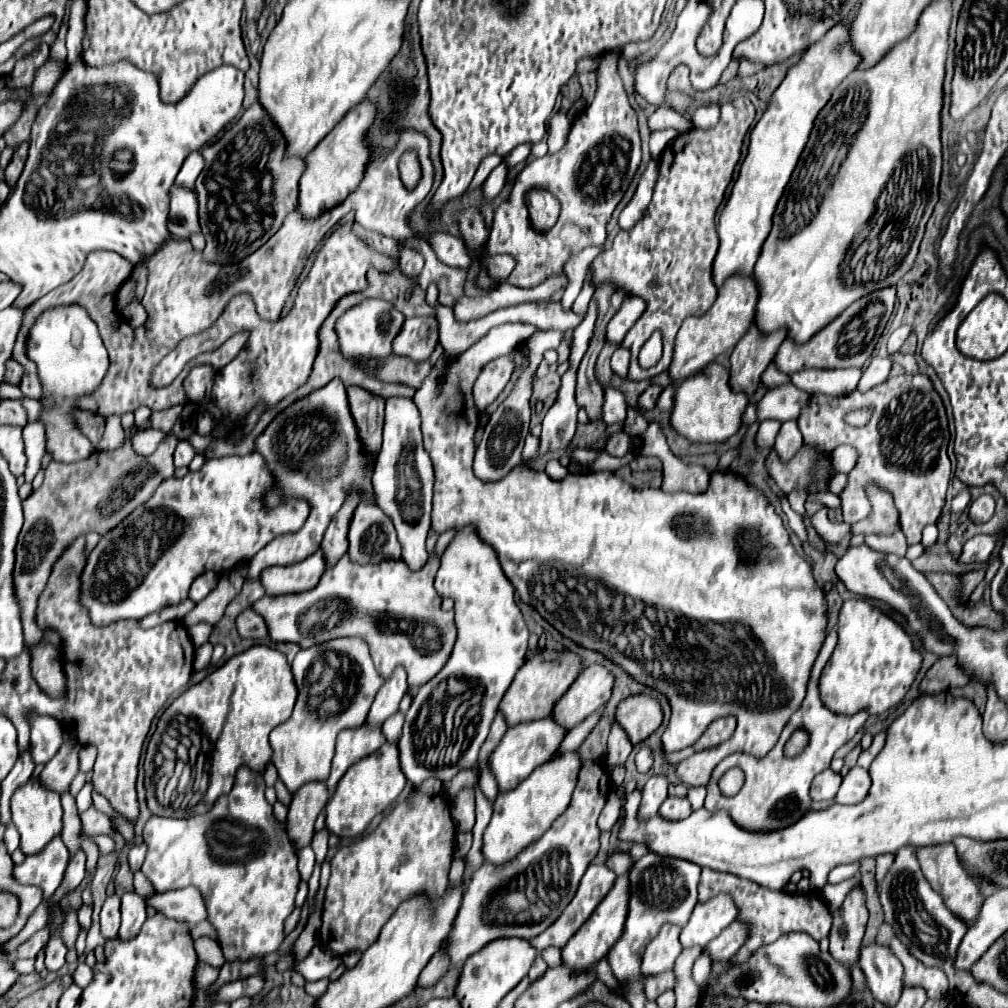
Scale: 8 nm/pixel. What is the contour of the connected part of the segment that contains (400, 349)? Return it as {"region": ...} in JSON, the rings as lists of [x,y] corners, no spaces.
{"region":[[[434,316],[406,318],[402,324],[402,332],[398,332],[398,338],[394,338],[392,352],[398,356],[412,358],[414,362],[422,362],[428,360],[436,342],[438,322]]]}

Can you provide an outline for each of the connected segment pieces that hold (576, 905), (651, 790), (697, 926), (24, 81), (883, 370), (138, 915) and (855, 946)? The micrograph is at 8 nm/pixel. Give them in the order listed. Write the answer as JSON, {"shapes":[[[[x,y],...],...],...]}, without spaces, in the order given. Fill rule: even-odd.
{"shapes":[[[[590,864],[586,874],[582,876],[582,884],[578,886],[576,896],[564,908],[562,916],[554,924],[550,924],[546,932],[530,940],[530,944],[538,952],[548,946],[562,948],[568,942],[568,938],[590,918],[590,914],[596,910],[602,898],[610,892],[610,888],[614,886],[614,880],[616,880],[616,874],[608,866]]],[[[652,776],[644,790],[642,790],[642,802],[638,808],[638,818],[640,820],[650,820],[658,814],[660,804],[668,798],[668,782],[664,776]]],[[[720,894],[704,904],[696,904],[690,922],[680,932],[682,946],[706,946],[712,938],[716,938],[726,926],[734,922],[736,914],[738,908],[728,894]]],[[[38,46],[34,50],[34,54],[30,54],[24,60],[18,60],[12,74],[10,74],[10,88],[28,88],[32,84],[34,72],[38,70],[38,66],[42,66],[42,62],[48,58],[48,46]]],[[[874,356],[870,360],[870,364],[864,368],[862,372],[862,378],[858,382],[858,388],[860,392],[866,392],[870,388],[874,388],[876,384],[882,384],[886,378],[888,378],[888,372],[892,368],[892,360],[890,358],[880,358],[880,356]]],[[[136,892],[122,894],[122,926],[118,936],[122,940],[130,940],[138,934],[146,920],[146,900]]],[[[852,890],[842,908],[832,912],[834,924],[830,930],[830,954],[844,966],[854,966],[860,956],[862,938],[868,922],[868,910],[864,906],[864,892]]]]}

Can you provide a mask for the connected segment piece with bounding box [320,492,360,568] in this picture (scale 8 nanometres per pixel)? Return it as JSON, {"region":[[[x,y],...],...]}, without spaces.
{"region":[[[352,492],[350,498],[346,500],[346,504],[342,506],[342,510],[332,518],[332,522],[330,522],[330,526],[328,526],[326,534],[324,534],[320,550],[326,556],[326,568],[332,568],[346,554],[346,550],[348,550],[346,532],[348,532],[350,518],[352,518],[352,512],[354,512],[354,508],[356,508],[358,502],[360,502],[358,492]]]}

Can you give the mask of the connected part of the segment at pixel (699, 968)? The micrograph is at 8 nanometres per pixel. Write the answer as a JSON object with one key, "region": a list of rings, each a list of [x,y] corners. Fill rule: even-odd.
{"region":[[[700,954],[698,960],[694,962],[694,980],[698,986],[702,986],[706,982],[706,976],[710,976],[710,960],[708,956]]]}

